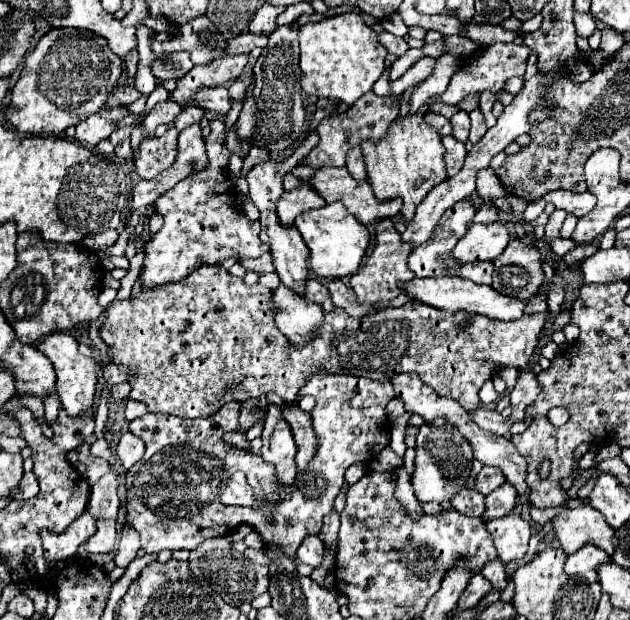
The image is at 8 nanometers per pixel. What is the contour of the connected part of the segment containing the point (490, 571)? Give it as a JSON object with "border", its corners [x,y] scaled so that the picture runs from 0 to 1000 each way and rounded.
{"border":[[[787,900],[787,906],[778,906],[765,916],[765,929],[781,939],[784,948],[800,952],[803,948],[803,923],[800,923],[800,906]]]}

